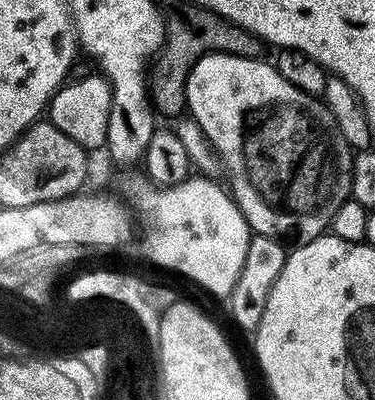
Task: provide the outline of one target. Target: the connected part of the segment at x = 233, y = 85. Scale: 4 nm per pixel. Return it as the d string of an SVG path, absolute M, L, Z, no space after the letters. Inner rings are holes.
M215 53L202 57L192 66L184 85L186 111L216 150L223 174L228 174L230 194L253 232L281 241L289 239L297 244L308 243L329 228L326 219L306 219L304 231L292 231L294 181L308 159L310 163L318 159L320 151L324 151L324 143L338 142L333 138L338 123L335 113L322 100L307 95L282 72L264 62L263 58L243 59ZM238 135L268 141L264 161L238 161ZM284 205L286 217L282 217Z

